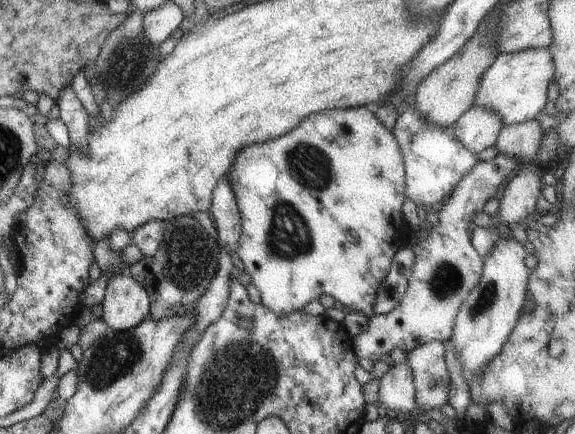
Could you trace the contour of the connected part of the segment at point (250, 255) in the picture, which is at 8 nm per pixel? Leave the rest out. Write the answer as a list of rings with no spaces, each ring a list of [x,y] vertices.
[[[362,105],[310,114],[298,126],[279,137],[241,148],[236,153],[228,176],[241,214],[241,235],[237,253],[244,264],[244,272],[250,274],[252,283],[260,291],[261,303],[266,305],[266,308],[277,313],[302,311],[306,303],[319,299],[322,294],[330,294],[344,306],[368,317],[374,316],[372,308],[376,302],[378,287],[390,270],[394,254],[407,245],[410,230],[403,217],[403,204],[407,199],[403,152],[393,131],[378,120],[372,107]]]

